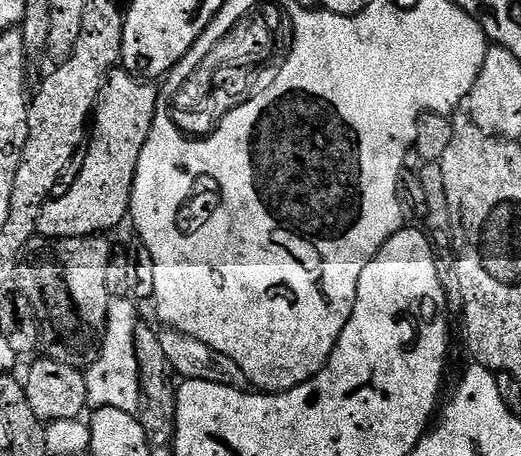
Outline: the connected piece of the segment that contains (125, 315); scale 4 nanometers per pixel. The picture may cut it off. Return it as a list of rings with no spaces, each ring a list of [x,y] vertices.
[[[109,298],[104,344],[98,361],[94,361],[86,371],[86,393],[89,404],[117,407],[131,415],[136,415],[140,409],[140,374],[138,373],[135,337],[136,329],[141,326],[142,319],[136,312],[135,306],[137,307],[137,304],[131,298]]]

